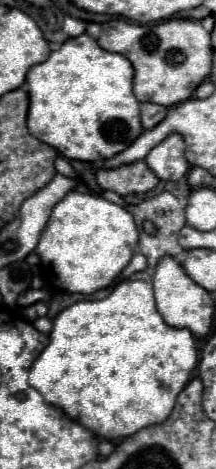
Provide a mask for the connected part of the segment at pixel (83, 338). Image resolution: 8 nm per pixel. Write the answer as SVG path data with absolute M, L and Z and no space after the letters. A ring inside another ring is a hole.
M144 270L122 280L110 296L102 300L80 300L54 318L50 344L30 368L30 386L98 438L118 440L164 422L174 408L176 396L188 384L196 362L198 354L192 332L188 328L172 328L164 322L154 304L152 274Z

